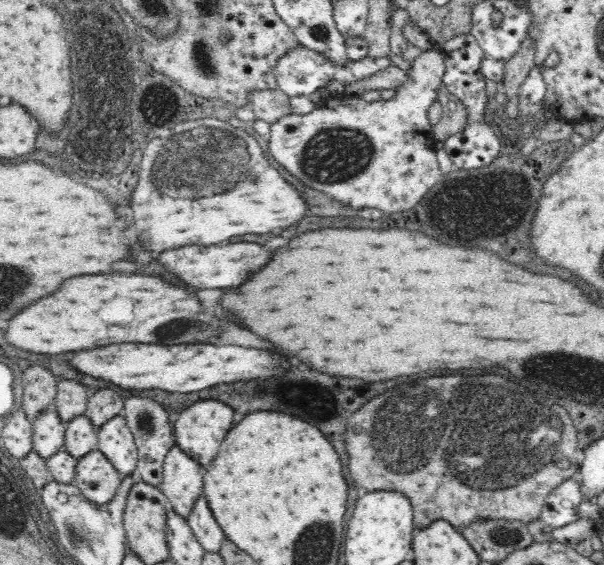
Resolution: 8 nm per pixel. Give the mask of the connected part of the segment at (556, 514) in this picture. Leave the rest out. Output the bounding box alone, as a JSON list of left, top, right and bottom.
[541,478,582,528]

